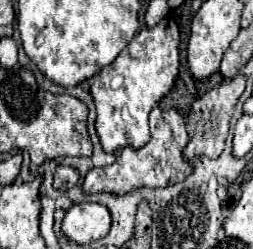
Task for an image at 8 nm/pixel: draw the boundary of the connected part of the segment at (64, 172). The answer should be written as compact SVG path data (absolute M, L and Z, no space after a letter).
M60 165L60 167L56 169L56 173L54 173L54 189L66 191L66 189L74 187L74 185L78 183L78 179L80 179L80 175L78 175L78 171L76 171L74 167L64 167L64 165Z

